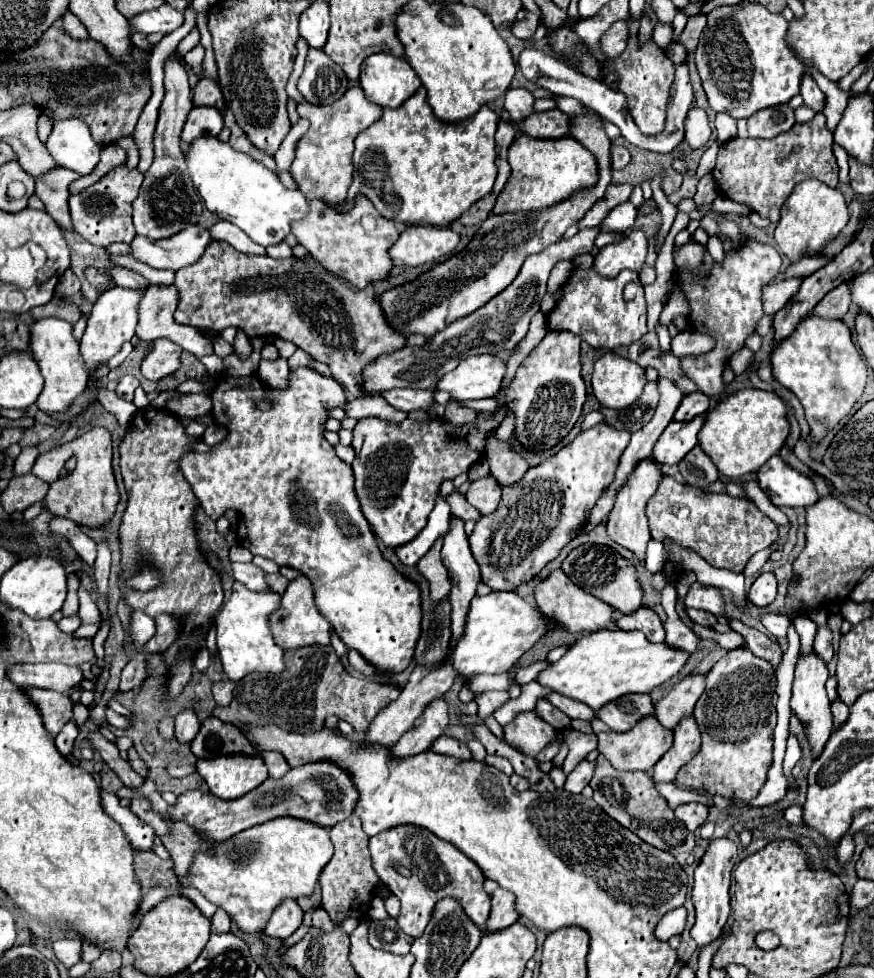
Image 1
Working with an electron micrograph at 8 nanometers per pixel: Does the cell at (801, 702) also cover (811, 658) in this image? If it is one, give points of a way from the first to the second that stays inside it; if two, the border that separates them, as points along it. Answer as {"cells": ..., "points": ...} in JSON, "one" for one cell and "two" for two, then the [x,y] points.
{"cells":"one","points":[[809,680]]}

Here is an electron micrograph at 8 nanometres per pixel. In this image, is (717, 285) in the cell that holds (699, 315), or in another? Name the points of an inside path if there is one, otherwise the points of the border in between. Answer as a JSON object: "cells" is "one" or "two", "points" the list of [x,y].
{"cells":"one","points":[[713,304]]}

